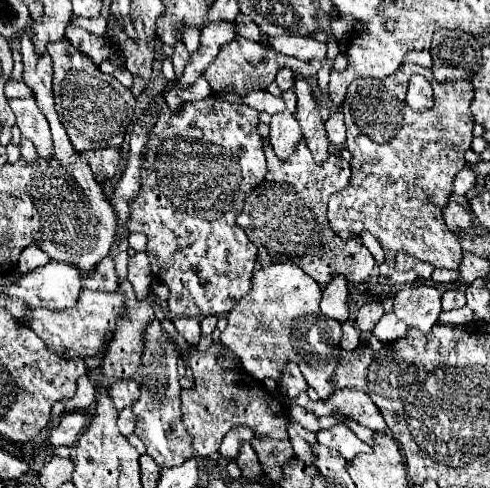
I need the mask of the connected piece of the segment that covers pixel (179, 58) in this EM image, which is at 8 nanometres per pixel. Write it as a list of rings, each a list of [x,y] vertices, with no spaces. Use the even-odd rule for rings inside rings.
[[[179,42],[175,46],[175,52],[173,52],[171,60],[173,60],[173,66],[175,66],[175,76],[179,78],[183,74],[183,70],[185,70],[185,64],[189,62],[189,52],[185,50],[185,44],[183,42]]]

